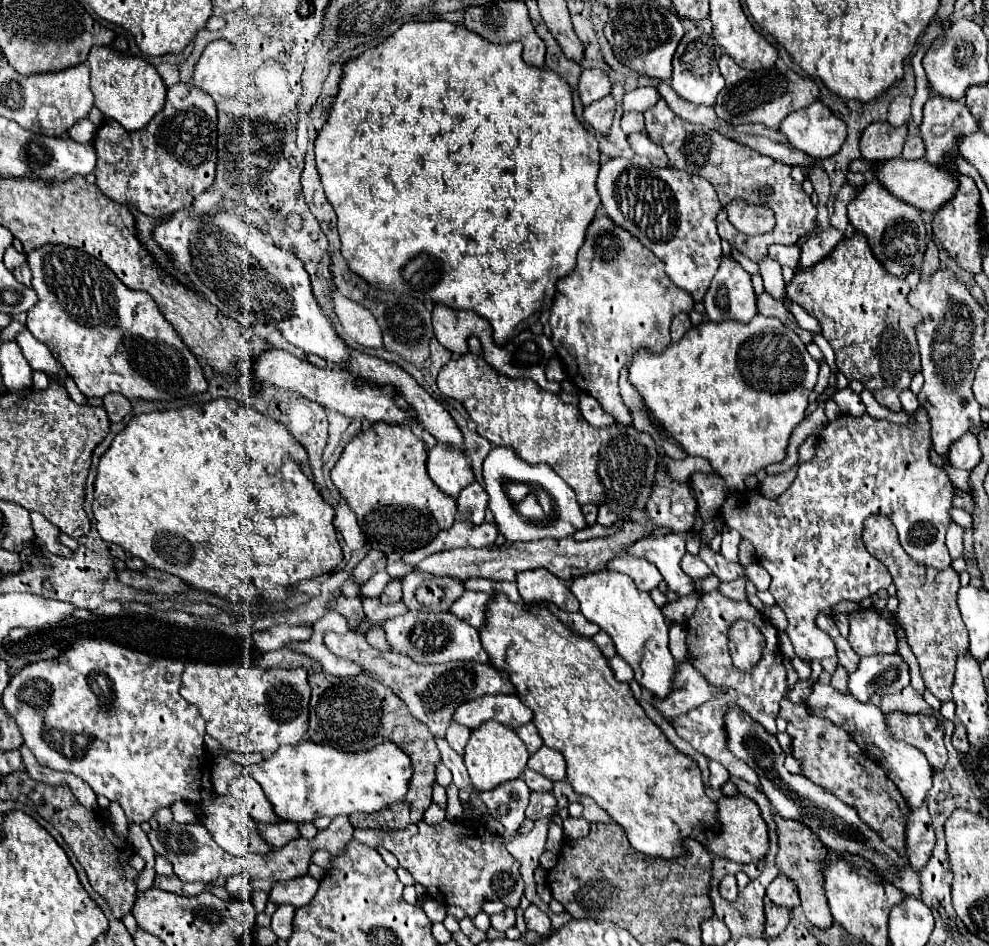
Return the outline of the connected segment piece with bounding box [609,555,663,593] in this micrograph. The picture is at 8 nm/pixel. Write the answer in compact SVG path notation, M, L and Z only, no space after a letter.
M621 555L621 557L617 557L617 559L613 559L609 563L609 569L621 571L621 573L629 575L635 581L637 589L647 591L647 593L653 591L659 585L659 581L663 579L661 573L659 573L659 569L653 563L649 563L647 559L643 559L643 557Z

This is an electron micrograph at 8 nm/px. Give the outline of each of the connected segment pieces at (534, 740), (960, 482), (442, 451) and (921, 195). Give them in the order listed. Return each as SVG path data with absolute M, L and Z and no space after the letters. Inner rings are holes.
M535 723L521 725L521 727L517 729L517 735L523 739L523 743L525 743L525 747L527 747L529 753L535 753L535 751L543 745L543 741L541 741L541 737L539 737L539 733L537 733Z
M946 465L943 469L956 487L959 487L965 492L971 494L971 488L969 487L969 472L955 468L951 465Z
M437 443L429 449L427 471L439 489L453 497L457 497L465 485L475 481L465 453L457 447L453 449L453 445L447 443Z
M889 159L877 165L875 177L879 181L883 181L883 185L887 187L889 193L893 193L895 197L901 197L903 201L907 201L909 205L921 209L921 211L937 211L941 209L957 191L957 177L951 175L947 169L943 169L941 165L933 165L927 159Z

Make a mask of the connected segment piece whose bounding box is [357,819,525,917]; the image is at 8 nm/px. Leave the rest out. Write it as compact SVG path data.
M417 821L413 825L407 825L405 829L359 829L357 831L359 841L369 847L383 847L389 853L393 853L401 867L407 869L417 883L421 883L431 897L435 897L441 903L459 905L465 909L469 917L475 917L481 911L483 901L501 901L507 907L519 907L519 899L523 895L523 879L519 873L519 863L513 859L513 855L505 849L505 843L501 835L495 835L487 831L485 825L479 823L461 823L461 821L441 821L437 825L429 825L425 821Z

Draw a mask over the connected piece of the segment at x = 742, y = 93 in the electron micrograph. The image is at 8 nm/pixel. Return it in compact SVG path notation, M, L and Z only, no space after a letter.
M723 55L719 59L719 69L727 81L725 89L719 93L717 97L717 103L715 103L715 113L733 123L733 125L741 125L741 123L763 123L771 129L779 129L781 121L801 109L801 107L807 107L811 105L813 101L819 99L819 87L813 79L809 77L803 77L803 75L797 75L795 71L791 69L785 69L785 71L779 71L777 67L773 69L761 69L761 71L747 71L747 69L741 69L733 57L727 57Z

